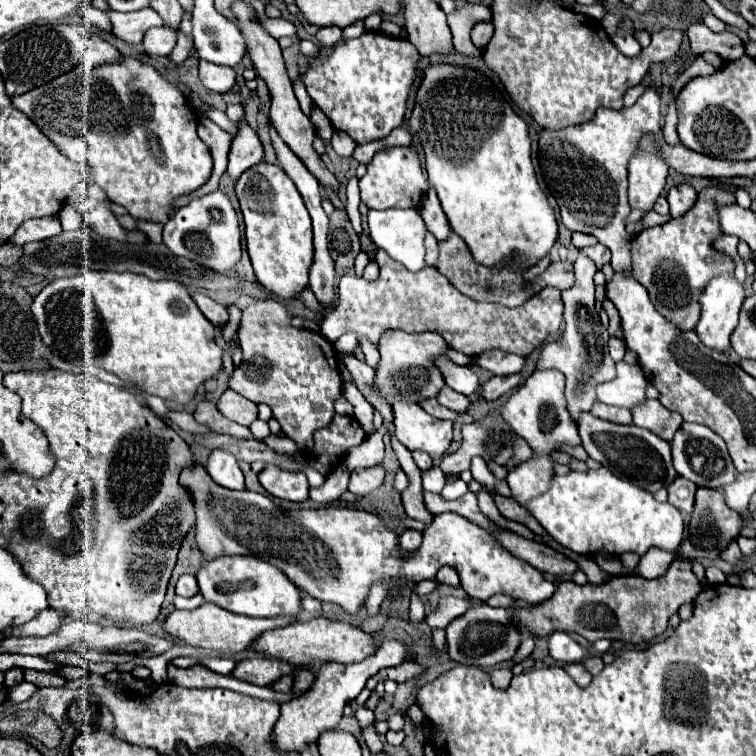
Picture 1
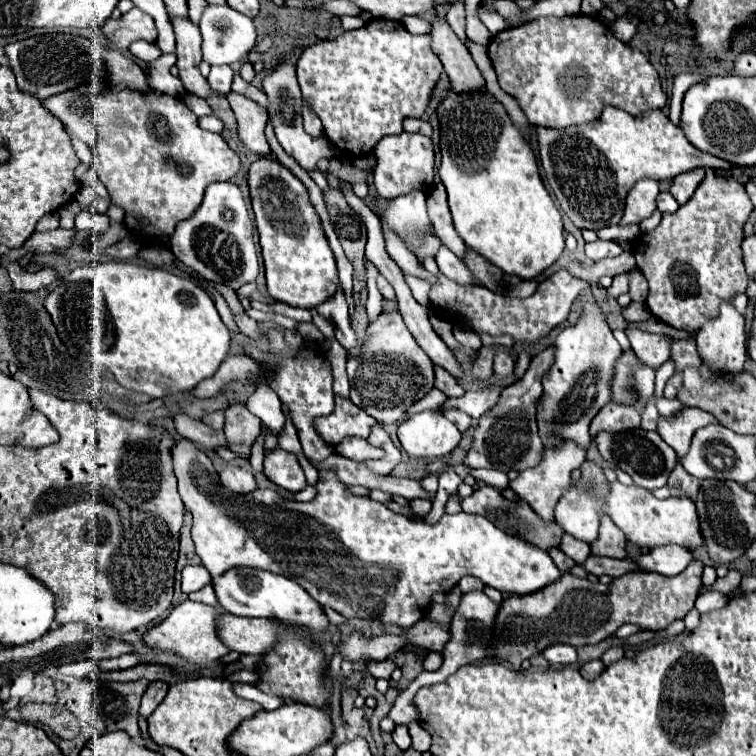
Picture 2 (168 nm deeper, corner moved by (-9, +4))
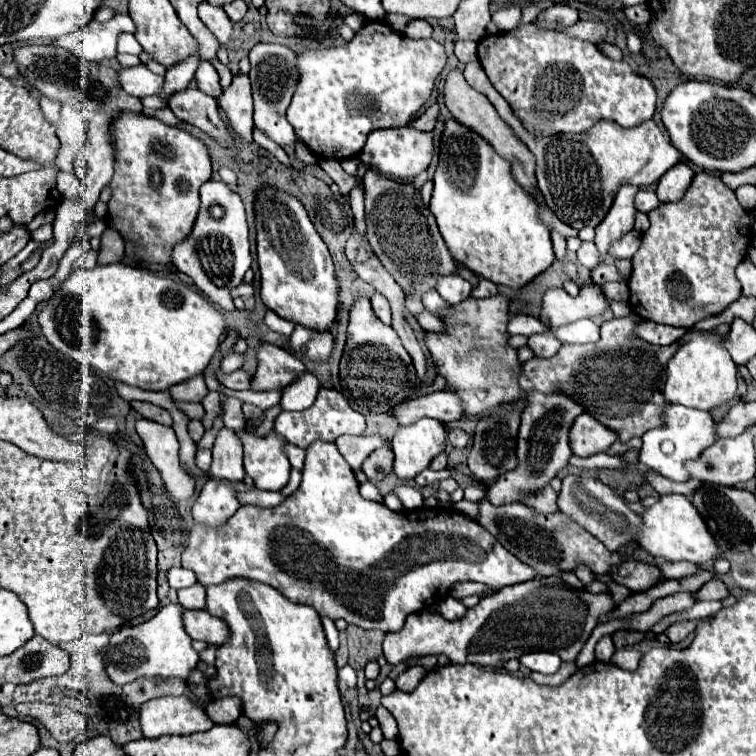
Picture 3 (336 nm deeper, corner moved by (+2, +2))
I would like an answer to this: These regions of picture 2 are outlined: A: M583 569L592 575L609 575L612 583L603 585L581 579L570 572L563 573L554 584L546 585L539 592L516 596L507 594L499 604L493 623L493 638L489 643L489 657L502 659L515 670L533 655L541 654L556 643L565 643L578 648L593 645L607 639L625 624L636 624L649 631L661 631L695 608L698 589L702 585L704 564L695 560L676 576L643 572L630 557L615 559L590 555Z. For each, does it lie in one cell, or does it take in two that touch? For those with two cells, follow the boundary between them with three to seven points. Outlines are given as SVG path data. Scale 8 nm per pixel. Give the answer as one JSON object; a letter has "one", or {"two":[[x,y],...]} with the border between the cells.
{"A":{"two":[[641,571],[626,572],[613,578]]}}

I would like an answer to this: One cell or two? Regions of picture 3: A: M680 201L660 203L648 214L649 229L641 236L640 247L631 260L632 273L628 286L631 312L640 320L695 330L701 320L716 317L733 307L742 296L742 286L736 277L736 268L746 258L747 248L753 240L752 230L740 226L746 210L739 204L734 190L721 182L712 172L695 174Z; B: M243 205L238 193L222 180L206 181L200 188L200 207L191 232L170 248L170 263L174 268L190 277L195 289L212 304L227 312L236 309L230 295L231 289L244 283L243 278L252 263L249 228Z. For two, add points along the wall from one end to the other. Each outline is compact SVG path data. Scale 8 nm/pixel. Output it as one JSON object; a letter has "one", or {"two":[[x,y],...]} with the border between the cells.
{"A":"one","B":"one"}

